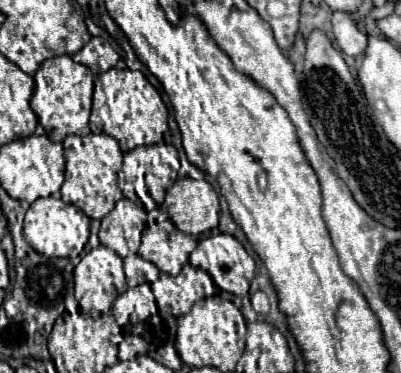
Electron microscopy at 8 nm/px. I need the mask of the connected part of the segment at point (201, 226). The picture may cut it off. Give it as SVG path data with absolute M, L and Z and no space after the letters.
M190 177L178 179L166 193L161 208L182 233L194 237L219 225L219 197L208 181L196 181Z

